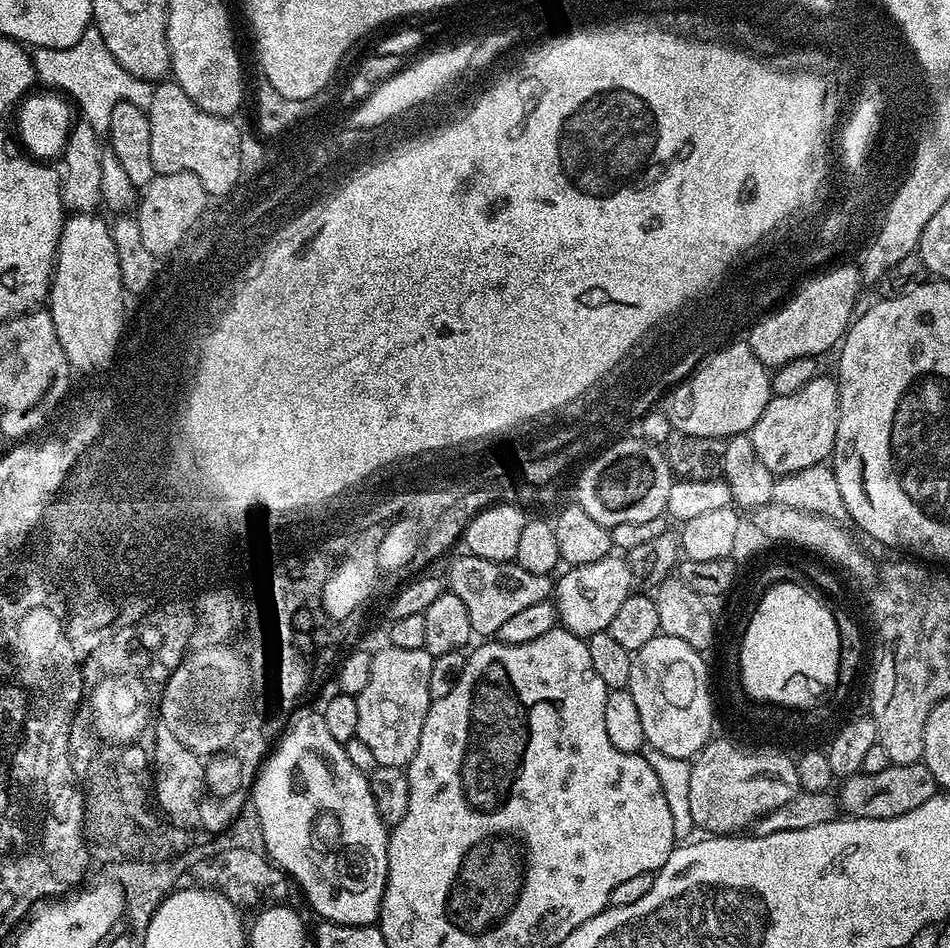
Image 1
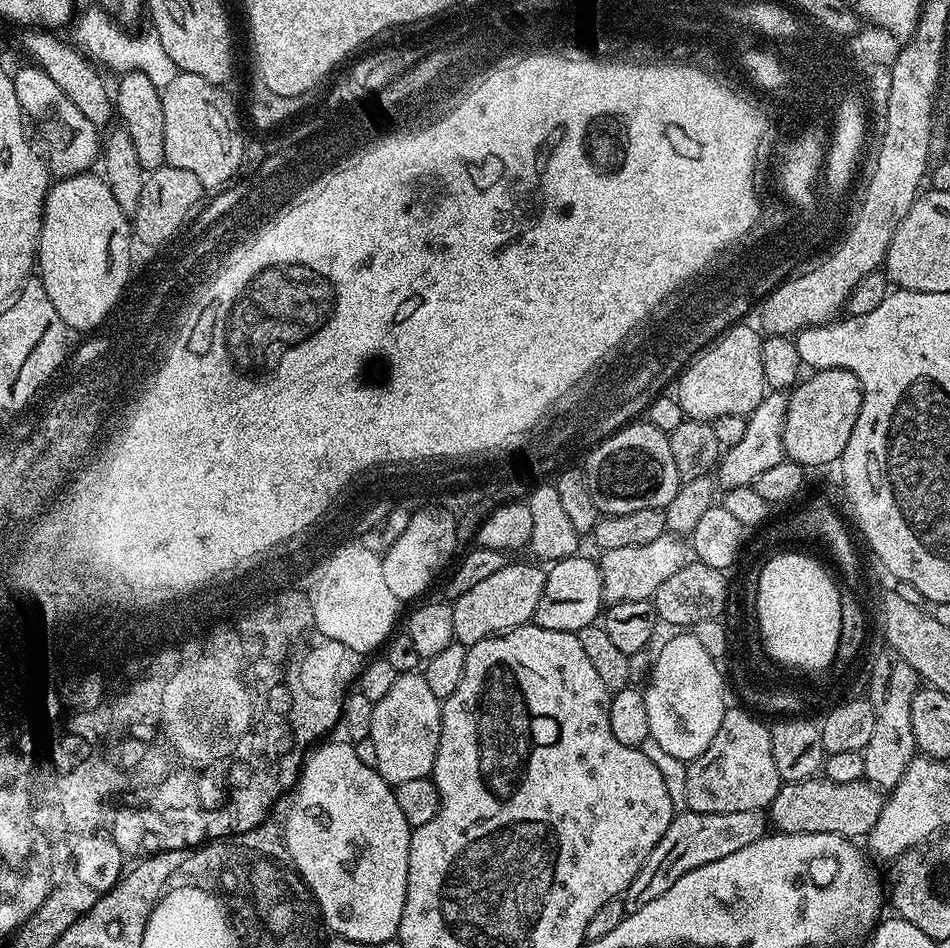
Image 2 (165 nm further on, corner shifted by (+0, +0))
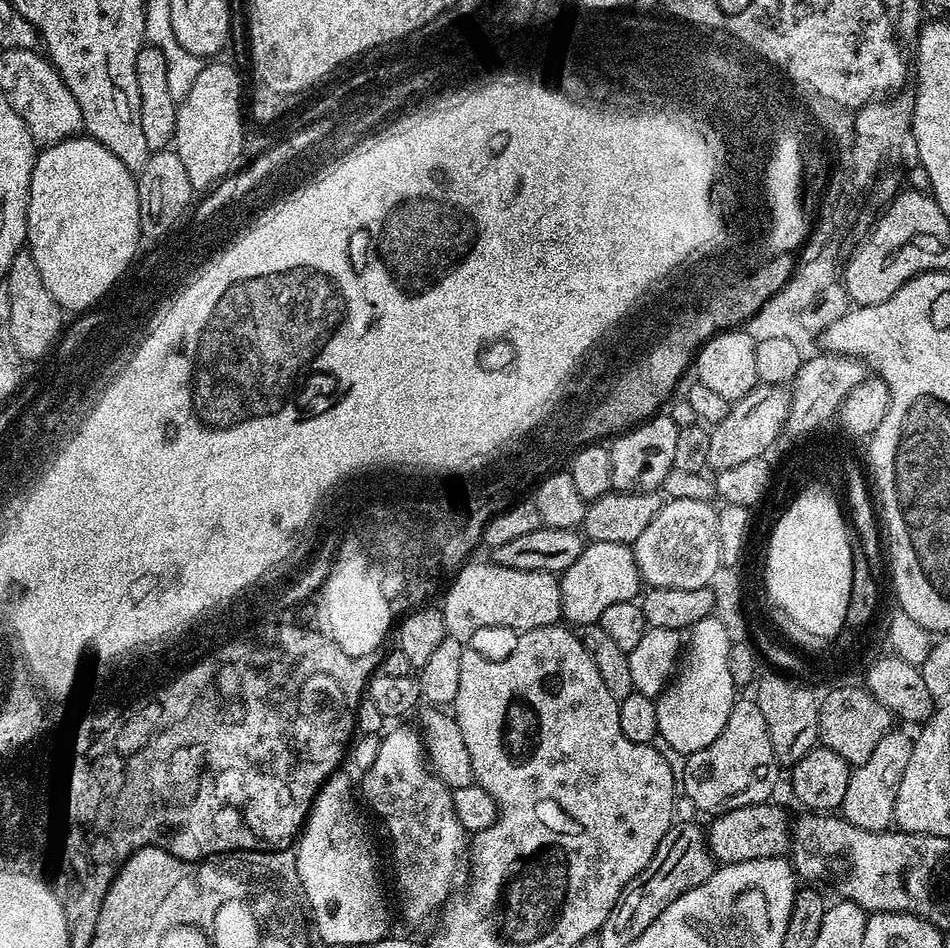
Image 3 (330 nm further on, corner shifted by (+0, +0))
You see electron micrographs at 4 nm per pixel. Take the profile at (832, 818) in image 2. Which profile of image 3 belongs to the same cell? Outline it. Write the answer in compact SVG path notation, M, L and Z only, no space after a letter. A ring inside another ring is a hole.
M765 802L762 804L751 804L738 810L721 812L715 817L712 825L707 825L706 835L708 846L712 849L713 861L721 865L737 864L738 862L750 862L758 858L770 858L771 856L784 856L790 848L790 819L784 808L779 808L776 802Z

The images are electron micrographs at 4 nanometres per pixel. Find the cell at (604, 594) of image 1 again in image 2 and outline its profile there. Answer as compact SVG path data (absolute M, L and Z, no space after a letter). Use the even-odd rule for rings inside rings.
M664 533L662 538L656 538L644 546L626 547L601 553L598 563L603 586L603 601L608 604L616 604L618 601L640 601L651 599L662 582L676 574L690 560L689 543L679 535Z

